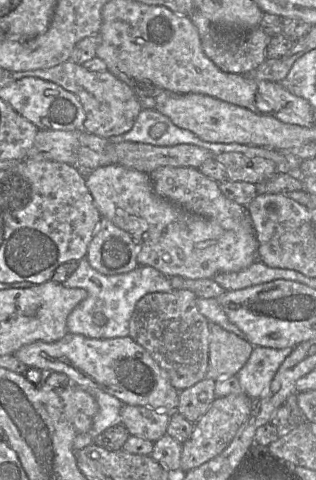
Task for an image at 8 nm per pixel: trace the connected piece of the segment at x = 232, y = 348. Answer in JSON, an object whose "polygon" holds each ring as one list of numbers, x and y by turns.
{"polygon":[[209,322,209,364,206,377,218,380,236,376,248,361,254,346,243,338]]}

